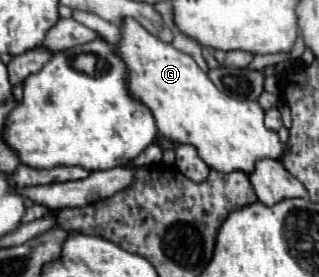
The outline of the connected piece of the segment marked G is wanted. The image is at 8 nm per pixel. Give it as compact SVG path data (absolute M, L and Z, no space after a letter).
M127 19L121 27L123 37L117 45L119 55L125 59L129 67L129 89L135 99L145 103L157 121L157 129L163 137L175 141L175 143L189 143L199 151L199 157L215 171L231 173L231 171L243 171L253 173L257 161L261 159L281 159L285 155L285 143L279 139L277 131L271 131L263 123L265 111L257 101L237 101L219 91L213 81L207 77L205 71L185 53L177 51L171 43L163 43L155 35L151 35L147 29L143 29L135 19Z

